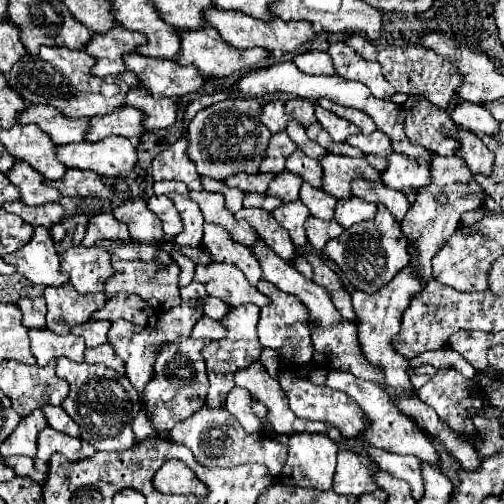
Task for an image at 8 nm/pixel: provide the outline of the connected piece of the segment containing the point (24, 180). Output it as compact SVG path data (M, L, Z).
M21 160L17 162L17 170L7 176L21 190L21 200L27 206L43 206L61 200L61 194L55 196L53 192L49 192L49 186L45 186L45 176L37 174L29 164Z

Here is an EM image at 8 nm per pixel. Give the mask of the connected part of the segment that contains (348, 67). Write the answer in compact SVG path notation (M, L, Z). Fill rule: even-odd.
M345 42L333 44L329 48L329 56L333 58L335 70L345 80L357 80L371 88L371 92L379 98L389 98L393 94L393 88L385 82L385 76L381 72L381 66L377 62L363 60L357 52L353 52L351 46Z

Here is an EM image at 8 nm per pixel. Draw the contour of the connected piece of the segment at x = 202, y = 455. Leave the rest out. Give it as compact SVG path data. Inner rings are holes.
M203 406L197 414L189 416L185 422L179 422L171 430L171 438L173 442L187 446L193 452L195 460L203 466L239 466L257 462L267 466L271 478L277 478L285 464L285 446L277 446L277 442L269 440L263 432L247 434L225 408L209 410L207 406Z

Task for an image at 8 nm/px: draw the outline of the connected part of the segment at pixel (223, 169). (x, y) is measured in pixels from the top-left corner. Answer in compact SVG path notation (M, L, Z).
M227 98L199 110L187 128L187 156L195 162L197 172L215 180L225 180L239 172L259 172L271 138L271 132L261 124L259 114L261 104L255 98Z

